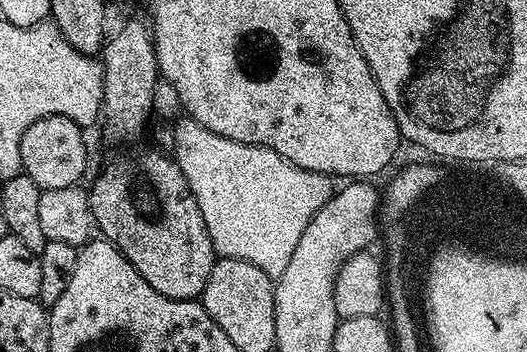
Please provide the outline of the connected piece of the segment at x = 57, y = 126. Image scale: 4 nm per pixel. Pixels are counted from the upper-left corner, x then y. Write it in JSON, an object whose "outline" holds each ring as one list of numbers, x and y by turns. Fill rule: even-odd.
{"outline":[[49,116,32,122,24,130,24,138,20,138,22,172,41,189,60,190,60,186,81,185,86,172,86,140,82,136,85,136,83,128,72,118]]}

